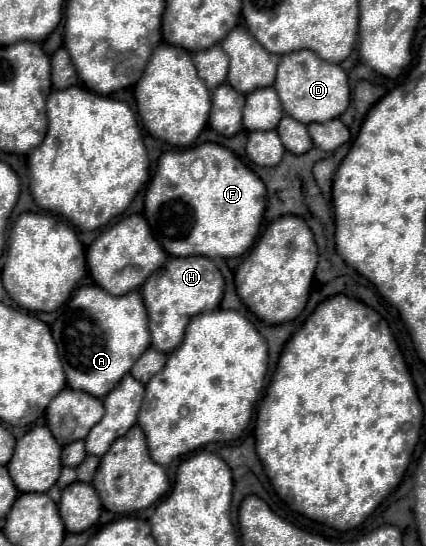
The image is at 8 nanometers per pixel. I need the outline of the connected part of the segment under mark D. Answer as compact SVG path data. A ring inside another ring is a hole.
M295 51L281 57L279 69L277 69L277 81L275 91L279 93L281 105L289 117L295 117L297 121L303 121L305 125L315 121L331 121L345 113L349 107L349 77L347 73L329 61L323 61L313 51Z

